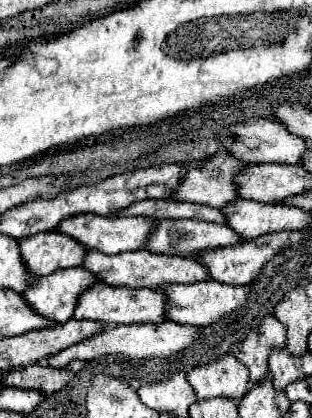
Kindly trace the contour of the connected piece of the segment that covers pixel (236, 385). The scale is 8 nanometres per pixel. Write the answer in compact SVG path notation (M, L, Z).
M225 355L207 367L189 371L187 381L199 399L227 397L239 401L249 391L247 367L233 355Z

